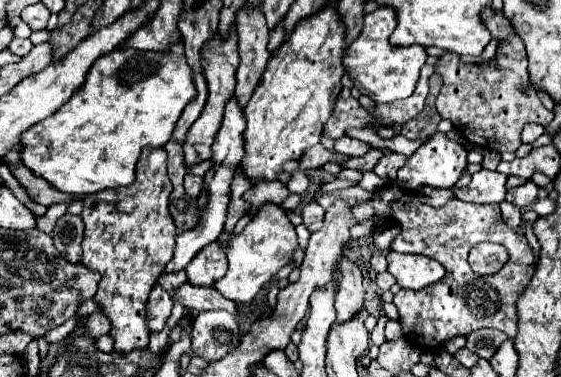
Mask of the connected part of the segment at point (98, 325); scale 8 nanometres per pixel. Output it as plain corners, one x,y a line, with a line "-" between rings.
89,314
87,316
87,322
83,326
87,328
87,332
93,338
99,338
103,334
109,334
109,322
107,322
107,318
103,318
103,314

